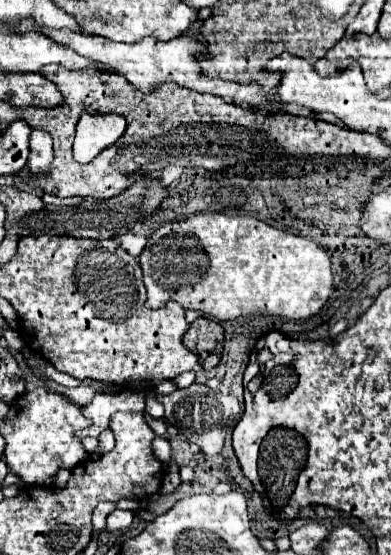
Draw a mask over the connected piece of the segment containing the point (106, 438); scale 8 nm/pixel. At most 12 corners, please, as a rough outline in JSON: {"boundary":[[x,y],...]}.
{"boundary":[[107,430],[99,436],[97,454],[107,454],[115,446],[113,432]]}

